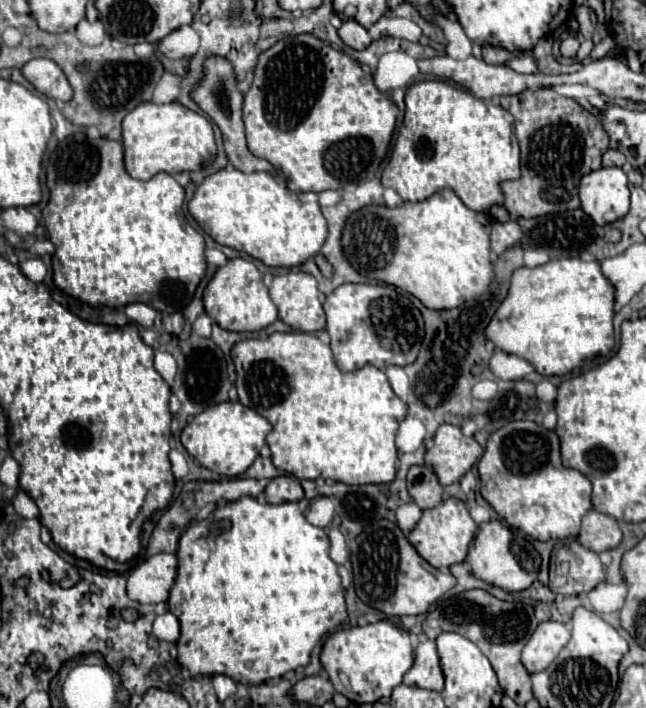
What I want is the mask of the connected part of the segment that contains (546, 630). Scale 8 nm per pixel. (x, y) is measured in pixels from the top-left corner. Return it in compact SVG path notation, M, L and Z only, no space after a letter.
M554 620L540 622L522 650L524 668L530 674L548 668L548 664L558 656L558 652L564 648L568 640L570 640L570 628L566 624Z

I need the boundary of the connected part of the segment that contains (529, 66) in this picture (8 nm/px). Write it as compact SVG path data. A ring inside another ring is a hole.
M526 52L526 54L520 56L520 58L512 58L512 60L508 60L506 64L508 64L512 70L520 72L520 74L534 74L534 72L536 72L536 60L534 60L534 56L532 56L530 52Z

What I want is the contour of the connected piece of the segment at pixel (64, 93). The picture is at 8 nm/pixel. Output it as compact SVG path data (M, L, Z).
M34 58L22 68L24 78L46 98L70 102L72 100L72 86L62 72L62 68L48 58Z

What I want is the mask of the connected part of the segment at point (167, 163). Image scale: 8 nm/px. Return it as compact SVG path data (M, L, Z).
M176 102L138 104L122 120L122 144L126 172L138 180L150 180L158 172L192 172L216 156L216 142L210 122L202 114L192 112Z

